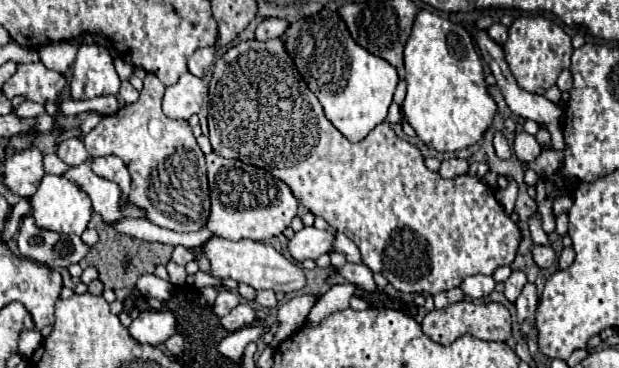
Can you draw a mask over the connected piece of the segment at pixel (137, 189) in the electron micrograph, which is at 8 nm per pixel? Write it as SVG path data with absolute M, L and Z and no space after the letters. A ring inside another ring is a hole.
M146 73L140 99L114 115L104 117L86 137L84 145L90 157L116 155L120 157L132 177L130 203L142 207L148 219L172 231L198 231L206 227L210 215L210 191L206 179L204 153L200 151L192 127L182 119L168 119L160 105L164 97L162 81Z

